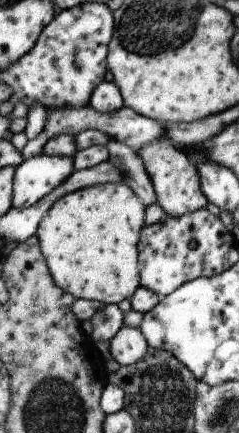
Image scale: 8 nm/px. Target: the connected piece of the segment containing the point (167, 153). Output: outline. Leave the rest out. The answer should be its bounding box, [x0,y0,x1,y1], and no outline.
[137,135,207,218]

